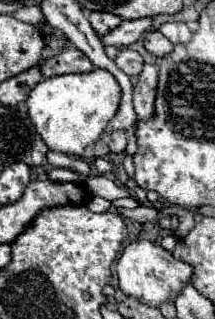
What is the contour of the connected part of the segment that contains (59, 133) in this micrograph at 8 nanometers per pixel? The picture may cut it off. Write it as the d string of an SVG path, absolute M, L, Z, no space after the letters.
M94 68L86 74L62 74L42 80L30 92L26 104L36 132L50 150L80 156L88 144L100 140L106 124L114 118L120 106L120 96L122 90L116 78L108 70Z

